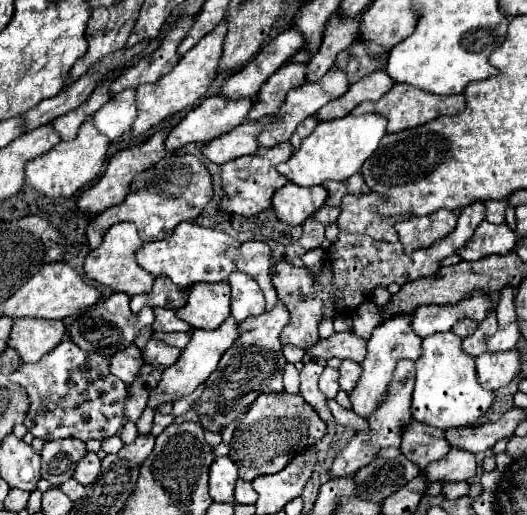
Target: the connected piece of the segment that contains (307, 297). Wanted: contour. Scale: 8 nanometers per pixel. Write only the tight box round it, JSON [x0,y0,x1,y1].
[270,200,486,348]

